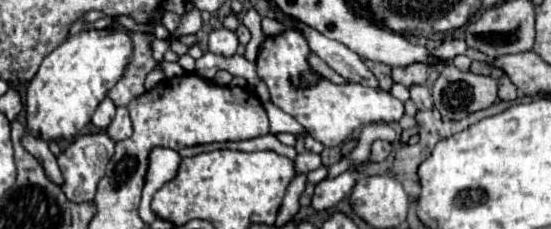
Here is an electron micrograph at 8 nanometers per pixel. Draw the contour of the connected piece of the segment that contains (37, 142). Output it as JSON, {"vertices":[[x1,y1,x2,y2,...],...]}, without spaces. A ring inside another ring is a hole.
{"vertices":[[24,134,22,144,24,144,24,148,42,164,42,168,46,170,46,176,48,176,54,184,60,186,60,184,64,182,64,178,62,178,62,174,60,174,60,170,58,170,56,156,50,152,48,144,46,144,44,140,40,140,40,138,30,136,30,134]]}

